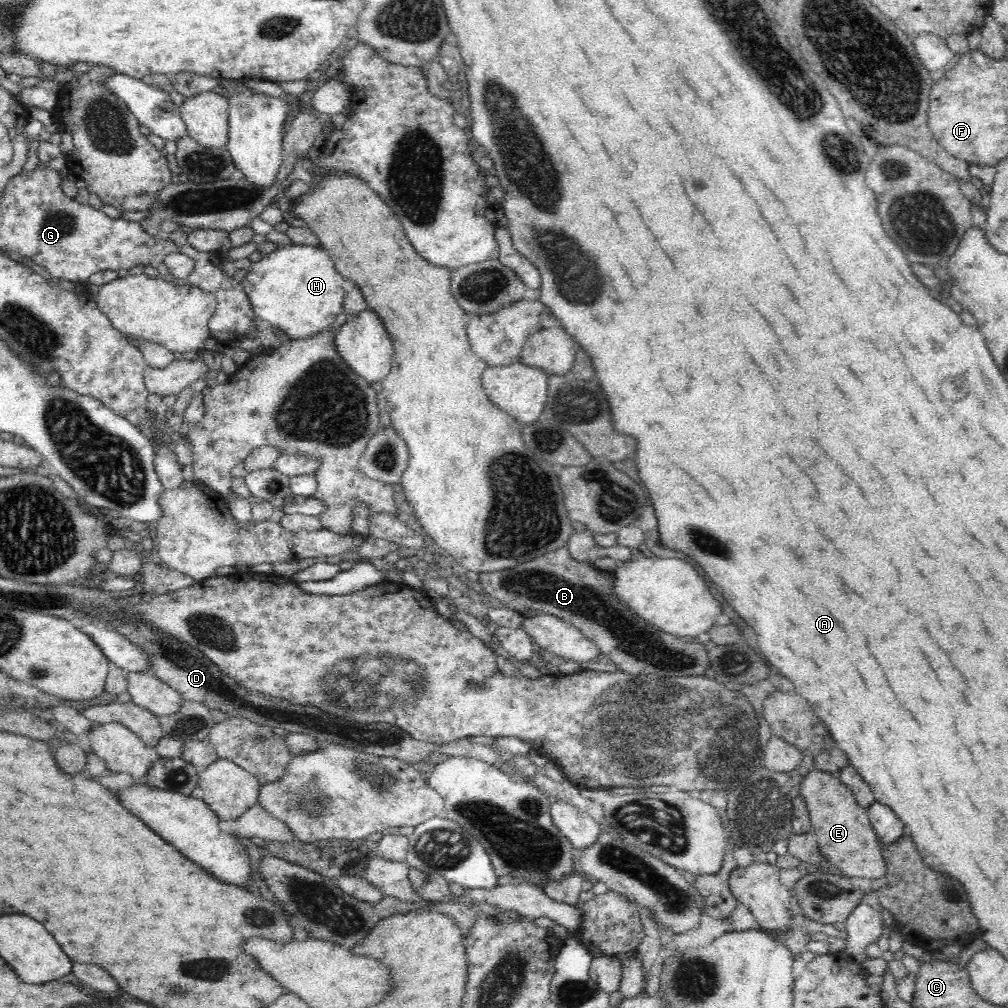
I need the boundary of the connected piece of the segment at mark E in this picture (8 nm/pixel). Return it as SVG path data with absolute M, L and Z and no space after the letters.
M818 768L810 770L801 783L800 796L804 799L809 811L812 832L817 837L817 844L821 854L831 864L836 865L840 874L850 878L870 879L871 881L885 876L886 862L881 854L883 847L871 827L867 810L862 809L852 790L839 779L837 774Z

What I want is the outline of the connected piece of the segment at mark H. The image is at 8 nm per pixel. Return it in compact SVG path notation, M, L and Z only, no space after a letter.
M282 246L253 262L241 283L255 314L291 339L309 338L327 329L342 312L342 300L346 296L342 288L344 278L321 246Z

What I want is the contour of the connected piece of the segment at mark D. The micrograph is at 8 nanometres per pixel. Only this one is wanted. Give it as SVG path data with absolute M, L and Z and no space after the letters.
M122 622L116 628L106 626L127 636L134 644L141 646L151 658L153 666L152 674L156 675L162 682L176 689L186 701L198 701L209 709L221 710L228 716L243 716L260 724L284 728L288 733L302 733L313 736L322 743L342 744L348 748L365 752L377 757L399 758L409 763L428 761L432 752L445 754L446 757L460 757L467 759L483 760L487 763L495 763L501 759L503 753L493 745L479 744L472 742L470 737L461 738L444 744L435 742L424 742L416 740L402 730L399 726L388 722L352 722L344 718L336 718L320 708L306 704L296 704L280 697L270 697L264 693L248 690L235 680L229 680L227 676L204 654L190 645L176 641L174 637L158 631L150 631L144 624L133 624L133 622Z

